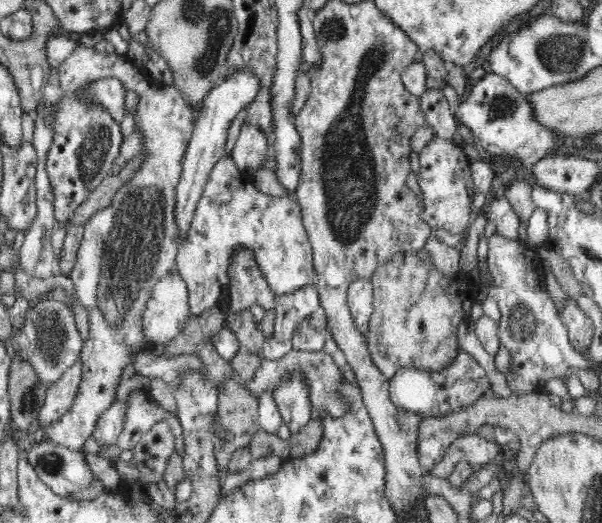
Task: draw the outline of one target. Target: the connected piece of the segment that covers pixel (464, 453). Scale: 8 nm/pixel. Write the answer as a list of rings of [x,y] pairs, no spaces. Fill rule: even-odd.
[[[477,434],[460,435],[450,443],[442,460],[434,465],[428,473],[436,478],[447,479],[458,461],[468,461],[478,468],[488,466],[489,462],[496,458],[500,448],[503,447],[500,447],[497,442]]]

